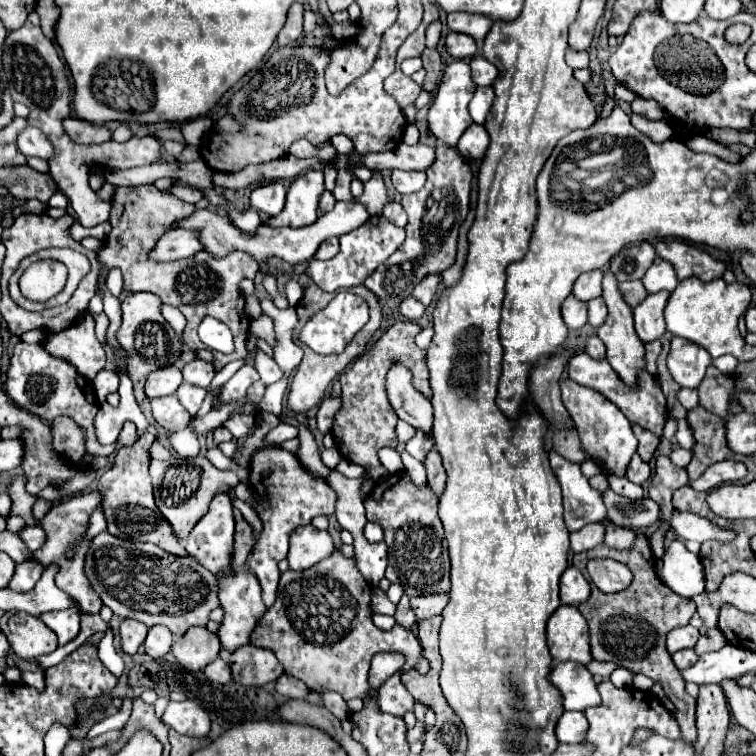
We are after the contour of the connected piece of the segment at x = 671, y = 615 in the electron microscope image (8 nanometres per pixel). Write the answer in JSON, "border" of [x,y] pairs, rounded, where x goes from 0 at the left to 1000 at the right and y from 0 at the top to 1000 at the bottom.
{"border":[[[841,702],[841,713],[833,726],[817,729],[817,726],[807,726],[802,718],[796,718],[780,729],[762,731],[757,745],[770,755],[770,761],[778,761],[775,745],[788,737],[810,737],[817,745],[825,745],[828,750],[833,750],[839,766],[828,782],[810,784],[810,787],[802,787],[783,774],[780,792],[775,798],[765,800],[767,811],[775,816],[778,829],[780,829],[783,869],[791,874],[812,874],[836,890],[849,890],[849,893],[876,903],[881,922],[897,935],[894,954],[899,959],[902,978],[905,978],[905,983],[915,985],[921,978],[921,962],[918,962],[921,925],[905,914],[905,898],[902,898],[899,888],[894,885],[894,880],[889,877],[886,864],[881,861],[881,840],[892,829],[910,827],[913,816],[921,808],[918,795],[894,787],[870,766],[870,761],[865,755],[868,739],[865,739],[865,734],[860,729],[860,718],[849,702]]]}

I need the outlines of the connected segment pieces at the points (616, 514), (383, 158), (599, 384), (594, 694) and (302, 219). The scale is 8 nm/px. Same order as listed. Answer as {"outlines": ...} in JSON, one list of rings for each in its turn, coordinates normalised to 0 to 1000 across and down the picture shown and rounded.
{"outlines":[[[[802,647],[796,652],[796,660],[804,673],[804,687],[810,687],[815,694],[823,694],[828,700],[857,697],[873,681],[870,665],[865,665],[857,657],[847,663],[836,663],[836,660],[815,655],[810,647]]],[[[529,189],[524,200],[516,202],[495,202],[495,205],[474,205],[474,200],[466,200],[460,205],[460,224],[468,226],[474,218],[481,218],[492,226],[505,226],[505,224],[553,224],[561,226],[566,216],[574,213],[574,194],[566,194],[561,189],[553,192],[537,192]]],[[[770,464],[770,467],[762,467],[751,478],[751,499],[765,509],[772,509],[772,512],[780,512],[780,515],[796,520],[802,528],[807,528],[833,554],[833,560],[844,560],[870,578],[876,575],[876,562],[881,557],[881,528],[876,522],[873,507],[857,491],[847,496],[847,512],[836,517],[820,504],[820,499],[812,493],[812,488],[802,478],[788,478],[788,475],[778,472],[775,464]]],[[[735,877],[725,893],[743,922],[746,940],[772,940],[794,930],[794,917],[778,885],[767,877]]],[[[410,224],[394,231],[378,261],[378,271],[373,282],[349,290],[354,300],[405,300],[418,292],[421,263],[429,253],[429,229],[426,224]]]]}

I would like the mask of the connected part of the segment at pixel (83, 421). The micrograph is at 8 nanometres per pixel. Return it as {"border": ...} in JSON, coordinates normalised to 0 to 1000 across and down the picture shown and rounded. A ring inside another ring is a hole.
{"border":[[[24,451],[19,459],[19,467],[13,472],[13,485],[8,491],[8,507],[5,507],[8,522],[21,533],[29,536],[32,544],[53,552],[61,560],[69,560],[74,552],[93,552],[98,554],[108,570],[111,570],[111,583],[114,583],[114,594],[116,599],[124,602],[148,602],[151,599],[151,589],[132,589],[127,583],[124,575],[124,549],[130,546],[130,533],[127,533],[127,522],[119,512],[116,501],[108,501],[108,496],[103,496],[103,491],[98,491],[98,485],[93,485],[93,480],[87,480],[87,475],[71,475],[69,470],[63,470],[61,459],[56,459],[56,454],[32,454]]]}

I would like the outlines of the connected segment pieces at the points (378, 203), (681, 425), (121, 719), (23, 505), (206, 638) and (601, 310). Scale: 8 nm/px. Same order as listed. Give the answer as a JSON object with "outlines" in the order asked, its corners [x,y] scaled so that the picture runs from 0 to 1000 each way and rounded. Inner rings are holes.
{"outlines":[[[[489,237],[481,242],[481,255],[474,261],[476,269],[484,271],[489,284],[503,284],[505,274],[513,269],[508,237]]],[[[897,554],[897,570],[894,570],[894,586],[905,594],[915,594],[918,591],[918,578],[913,573],[913,565],[907,560],[907,554]]],[[[164,922],[161,938],[151,947],[140,948],[138,952],[127,956],[115,971],[115,976],[123,978],[142,967],[161,963],[173,946],[175,929],[176,926],[173,923]]],[[[21,631],[16,639],[13,639],[13,657],[16,657],[16,681],[29,681],[32,689],[37,692],[45,692],[42,689],[42,668],[45,668],[45,657],[32,649],[32,636],[34,631]]],[[[251,829],[251,835],[230,848],[228,864],[249,888],[270,885],[291,864],[288,840],[275,835],[272,829]]],[[[796,393],[778,398],[778,427],[783,433],[791,435],[802,425],[802,417],[804,417],[804,409],[802,409],[802,401]]]]}

